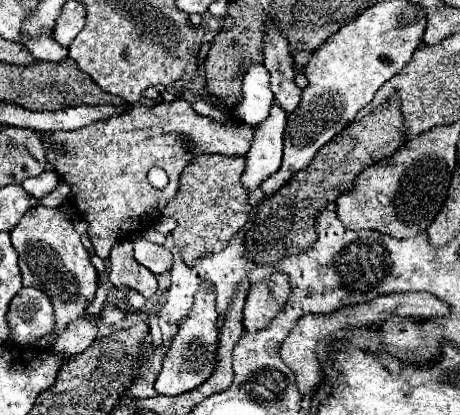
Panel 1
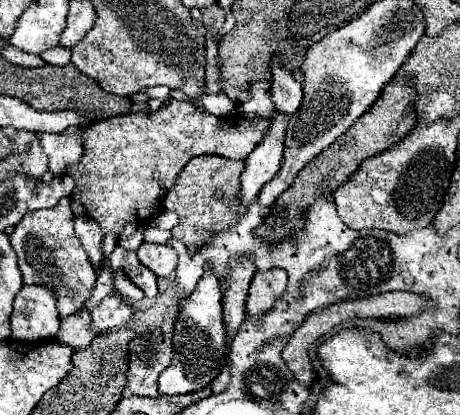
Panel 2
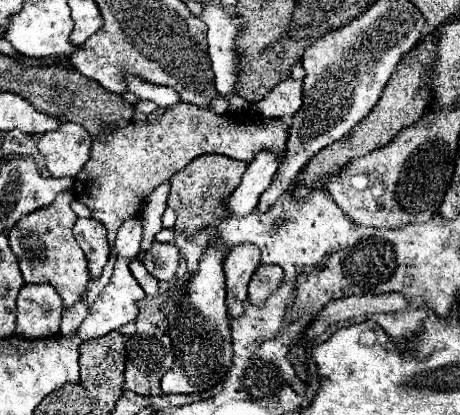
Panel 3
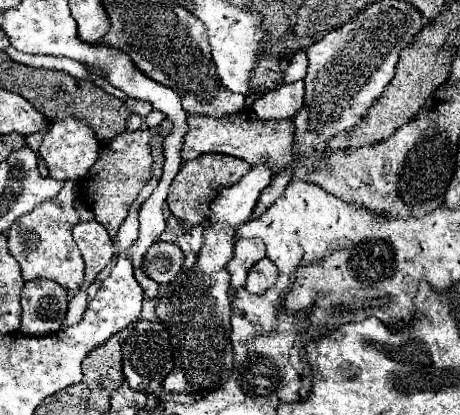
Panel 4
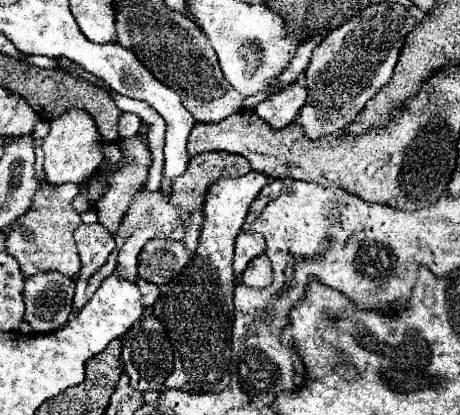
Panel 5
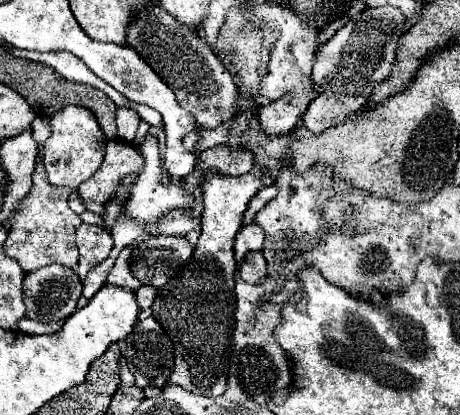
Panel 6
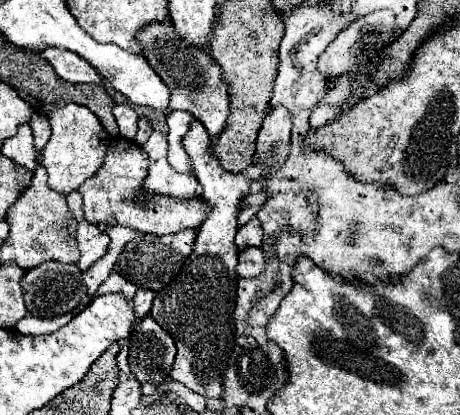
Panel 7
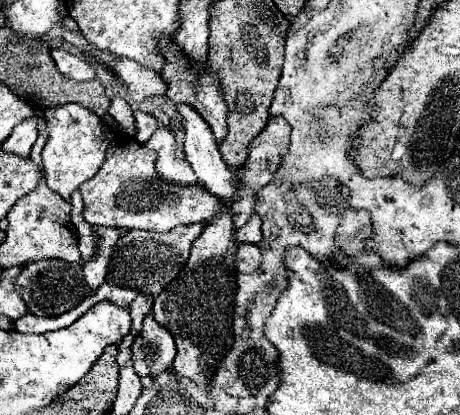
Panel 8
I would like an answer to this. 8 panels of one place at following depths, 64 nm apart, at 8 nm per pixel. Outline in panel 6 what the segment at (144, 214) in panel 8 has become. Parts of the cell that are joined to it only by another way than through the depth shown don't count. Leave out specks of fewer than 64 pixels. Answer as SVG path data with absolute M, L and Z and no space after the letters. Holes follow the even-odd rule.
M120 138L108 140L102 166L96 170L92 178L88 178L78 188L78 194L84 198L86 210L102 218L106 204L112 202L112 194L118 192L122 180L132 174L138 176L142 170L144 156L138 148ZM176 208L164 214L158 222L150 226L152 234L164 234L164 236L186 236L190 230L196 228L196 220L192 218L190 208Z

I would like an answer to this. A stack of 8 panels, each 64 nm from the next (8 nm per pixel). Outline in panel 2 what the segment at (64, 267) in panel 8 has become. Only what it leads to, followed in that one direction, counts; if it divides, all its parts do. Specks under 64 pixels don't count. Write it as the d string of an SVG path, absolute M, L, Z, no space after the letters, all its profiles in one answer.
M22 286L14 298L10 322L14 340L52 340L60 328L54 292L46 286Z

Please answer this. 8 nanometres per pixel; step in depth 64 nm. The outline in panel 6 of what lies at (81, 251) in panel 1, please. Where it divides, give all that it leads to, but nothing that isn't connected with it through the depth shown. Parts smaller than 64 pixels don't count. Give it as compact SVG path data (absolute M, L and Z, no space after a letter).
M38 164L34 170L34 186L28 196L24 196L24 204L20 204L20 212L8 220L8 240L4 244L4 254L14 258L24 272L34 272L48 264L62 264L76 268L78 264L78 248L74 242L74 232L82 224L80 216L68 208L70 188L54 188L46 180L44 166Z

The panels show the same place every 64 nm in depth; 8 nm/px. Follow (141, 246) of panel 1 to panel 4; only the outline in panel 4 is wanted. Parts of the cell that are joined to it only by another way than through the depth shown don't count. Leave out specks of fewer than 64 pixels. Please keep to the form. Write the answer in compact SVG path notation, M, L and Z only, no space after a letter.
M156 240L146 256L144 256L144 264L142 264L142 270L158 284L170 284L180 268L184 264L184 252L180 250L178 244L172 244L172 242L162 242L162 240Z

